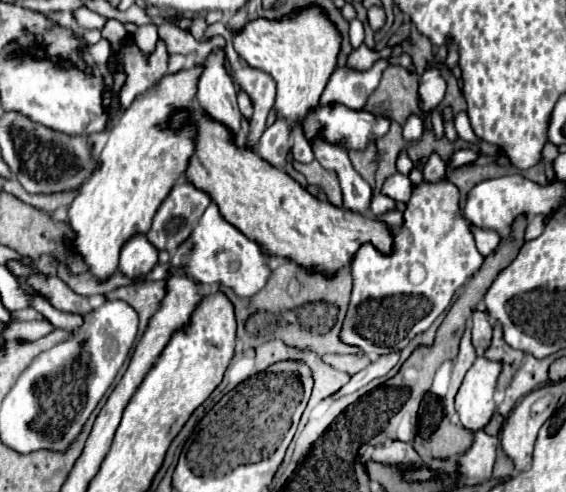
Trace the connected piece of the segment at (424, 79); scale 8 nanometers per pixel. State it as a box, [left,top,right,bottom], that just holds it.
[419,67,445,111]

